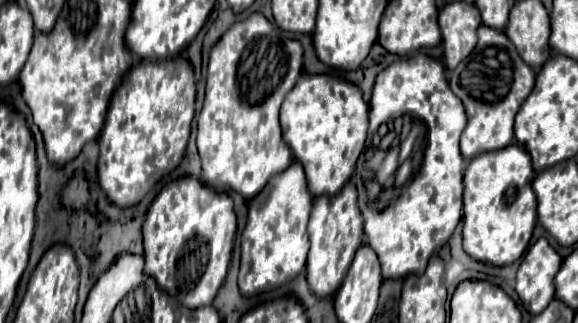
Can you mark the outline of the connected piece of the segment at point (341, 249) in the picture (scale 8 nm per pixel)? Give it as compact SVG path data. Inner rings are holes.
M352 183L344 185L344 189L336 197L318 197L314 199L312 215L310 215L310 253L306 263L306 277L310 283L312 293L318 299L326 299L336 293L336 289L342 285L342 279L352 263L352 257L356 249L362 245L362 213L358 209L358 195L356 187Z

